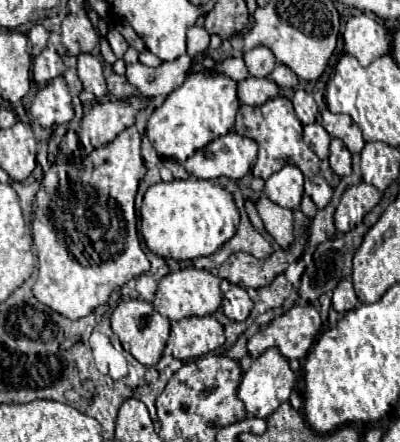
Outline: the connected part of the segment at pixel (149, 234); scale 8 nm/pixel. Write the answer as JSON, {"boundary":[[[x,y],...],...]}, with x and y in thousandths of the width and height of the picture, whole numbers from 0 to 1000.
{"boundary":[[[435,405],[370,423],[350,468],[350,527],[365,559],[410,586],[490,586],[540,572],[595,518],[595,473],[580,441],[530,410]]]}

